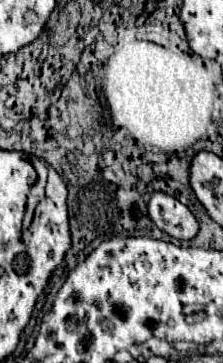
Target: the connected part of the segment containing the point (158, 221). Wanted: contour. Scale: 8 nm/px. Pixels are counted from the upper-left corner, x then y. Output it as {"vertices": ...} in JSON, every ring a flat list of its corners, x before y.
{"vertices":[[154,193,148,203,148,215,158,229,176,239,192,239,198,233,198,221,192,211,166,193]]}

